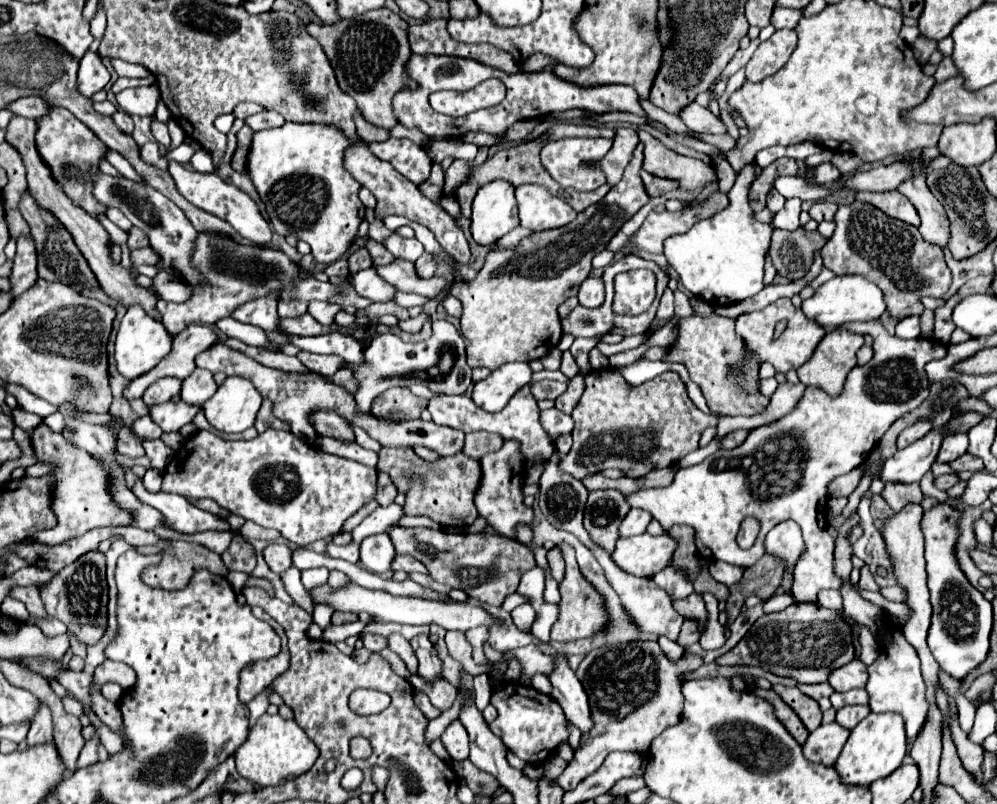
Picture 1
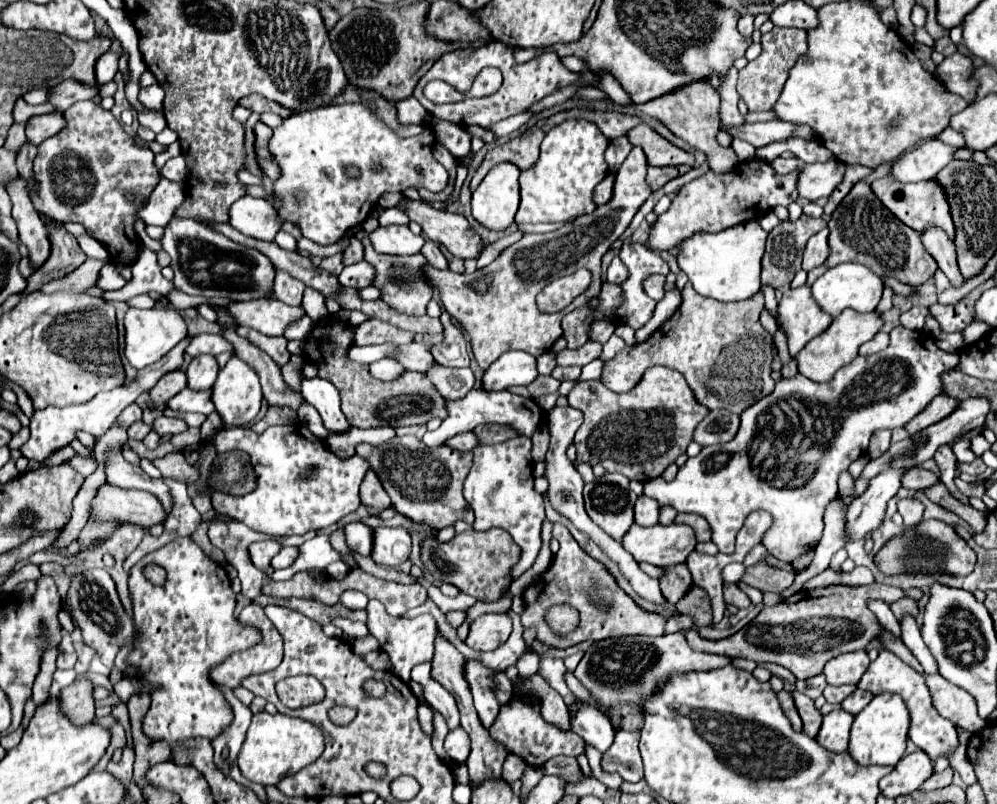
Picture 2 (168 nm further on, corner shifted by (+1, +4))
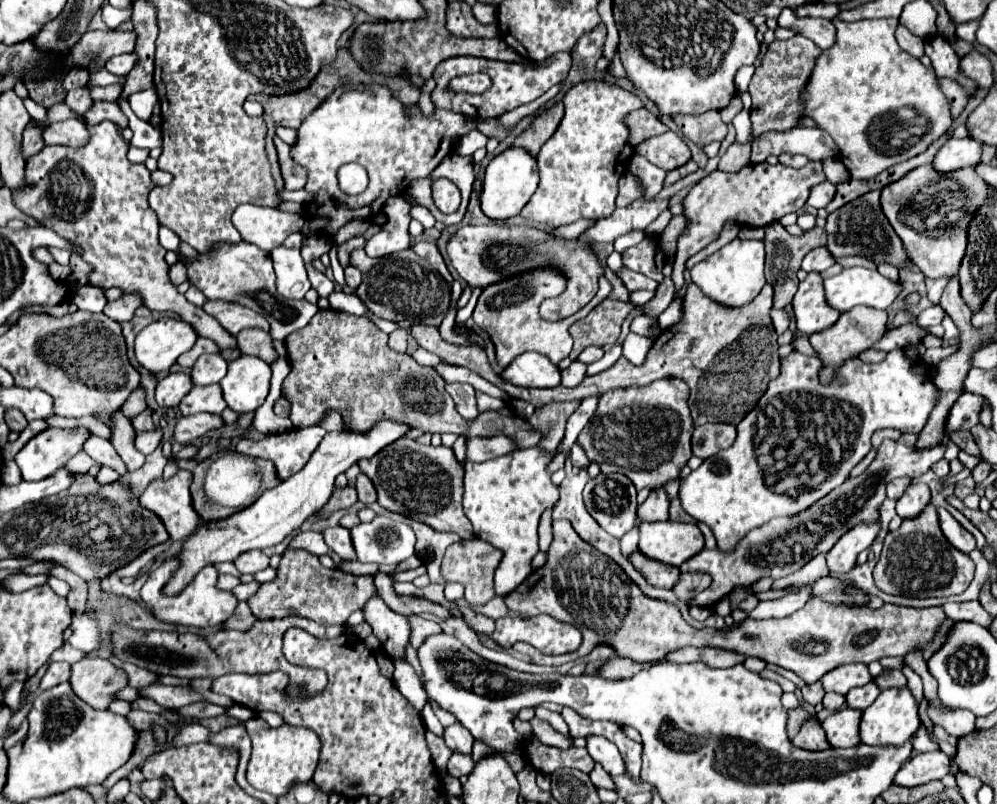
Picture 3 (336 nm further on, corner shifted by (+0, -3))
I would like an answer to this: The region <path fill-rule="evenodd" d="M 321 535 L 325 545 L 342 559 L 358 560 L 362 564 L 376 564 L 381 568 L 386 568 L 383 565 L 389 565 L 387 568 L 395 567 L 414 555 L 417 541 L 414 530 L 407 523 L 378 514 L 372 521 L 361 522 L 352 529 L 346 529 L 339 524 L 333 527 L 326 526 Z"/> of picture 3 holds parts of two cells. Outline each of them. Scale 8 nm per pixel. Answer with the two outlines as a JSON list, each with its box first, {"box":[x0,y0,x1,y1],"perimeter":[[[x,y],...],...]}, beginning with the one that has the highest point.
[{"box":[349,514,417,568],"perimeter":[[[377,514],[372,521],[361,522],[349,530],[356,558],[362,564],[376,564],[381,568],[386,568],[383,565],[389,565],[387,568],[392,568],[415,554],[417,539],[414,530],[403,521]]]},{"box":[321,524,357,561],"perimeter":[[[339,524],[333,527],[326,526],[321,531],[321,535],[324,538],[325,545],[339,557],[348,561],[357,560],[349,529]]]}]

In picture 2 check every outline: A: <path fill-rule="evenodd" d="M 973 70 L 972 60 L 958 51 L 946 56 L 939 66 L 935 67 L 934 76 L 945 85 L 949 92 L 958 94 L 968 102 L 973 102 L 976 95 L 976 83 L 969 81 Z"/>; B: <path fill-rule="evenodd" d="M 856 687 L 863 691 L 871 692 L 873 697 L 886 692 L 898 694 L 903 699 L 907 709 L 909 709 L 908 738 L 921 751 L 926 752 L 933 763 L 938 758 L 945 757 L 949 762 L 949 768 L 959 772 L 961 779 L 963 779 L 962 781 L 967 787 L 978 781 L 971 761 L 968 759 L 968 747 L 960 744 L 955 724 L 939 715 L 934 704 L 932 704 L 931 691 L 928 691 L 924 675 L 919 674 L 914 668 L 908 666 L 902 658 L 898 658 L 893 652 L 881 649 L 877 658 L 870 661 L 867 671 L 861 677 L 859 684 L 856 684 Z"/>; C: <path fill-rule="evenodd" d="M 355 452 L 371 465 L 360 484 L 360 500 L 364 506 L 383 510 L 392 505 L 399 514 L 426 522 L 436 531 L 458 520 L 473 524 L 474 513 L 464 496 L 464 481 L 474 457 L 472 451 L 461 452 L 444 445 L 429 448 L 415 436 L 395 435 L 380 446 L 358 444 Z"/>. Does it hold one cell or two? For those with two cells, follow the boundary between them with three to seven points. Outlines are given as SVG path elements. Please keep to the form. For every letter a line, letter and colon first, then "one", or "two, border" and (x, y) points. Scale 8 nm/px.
A: one
B: one
C: two, border (371, 468), (390, 498), (391, 504)

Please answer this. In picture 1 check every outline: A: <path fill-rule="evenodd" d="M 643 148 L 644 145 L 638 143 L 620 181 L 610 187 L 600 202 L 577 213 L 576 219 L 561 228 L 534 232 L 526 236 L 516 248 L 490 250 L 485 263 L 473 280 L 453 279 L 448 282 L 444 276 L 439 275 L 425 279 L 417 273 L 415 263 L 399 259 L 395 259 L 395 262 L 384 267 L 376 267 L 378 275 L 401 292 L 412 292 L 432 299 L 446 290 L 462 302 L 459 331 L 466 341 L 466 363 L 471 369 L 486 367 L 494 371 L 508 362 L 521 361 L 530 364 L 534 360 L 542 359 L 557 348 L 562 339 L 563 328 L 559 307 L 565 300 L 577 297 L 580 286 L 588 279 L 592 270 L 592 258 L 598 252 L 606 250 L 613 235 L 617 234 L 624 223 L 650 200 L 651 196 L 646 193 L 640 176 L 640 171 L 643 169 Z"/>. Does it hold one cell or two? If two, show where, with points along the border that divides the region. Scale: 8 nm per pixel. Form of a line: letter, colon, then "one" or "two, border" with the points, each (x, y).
A: one

